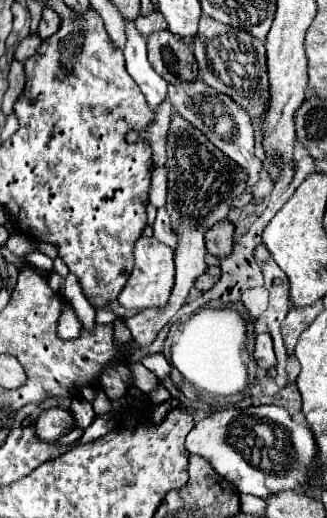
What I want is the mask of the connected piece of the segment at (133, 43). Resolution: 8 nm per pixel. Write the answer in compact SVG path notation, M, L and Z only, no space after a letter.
M125 22L125 26L127 26L127 46L123 52L125 52L127 72L131 74L131 78L137 82L137 86L145 94L147 104L155 110L157 104L161 104L167 98L169 84L149 64L143 34L135 28L133 22Z

